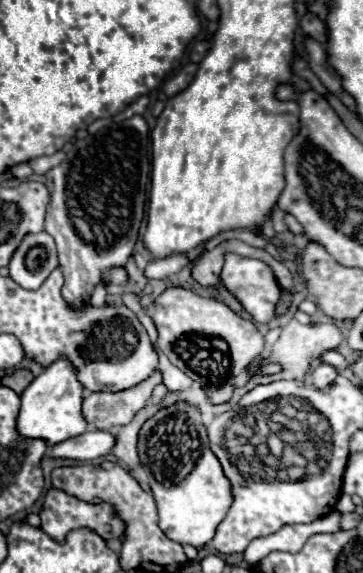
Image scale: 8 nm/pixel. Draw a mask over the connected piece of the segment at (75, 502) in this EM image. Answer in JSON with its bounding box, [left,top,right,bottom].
[40,489,124,541]

